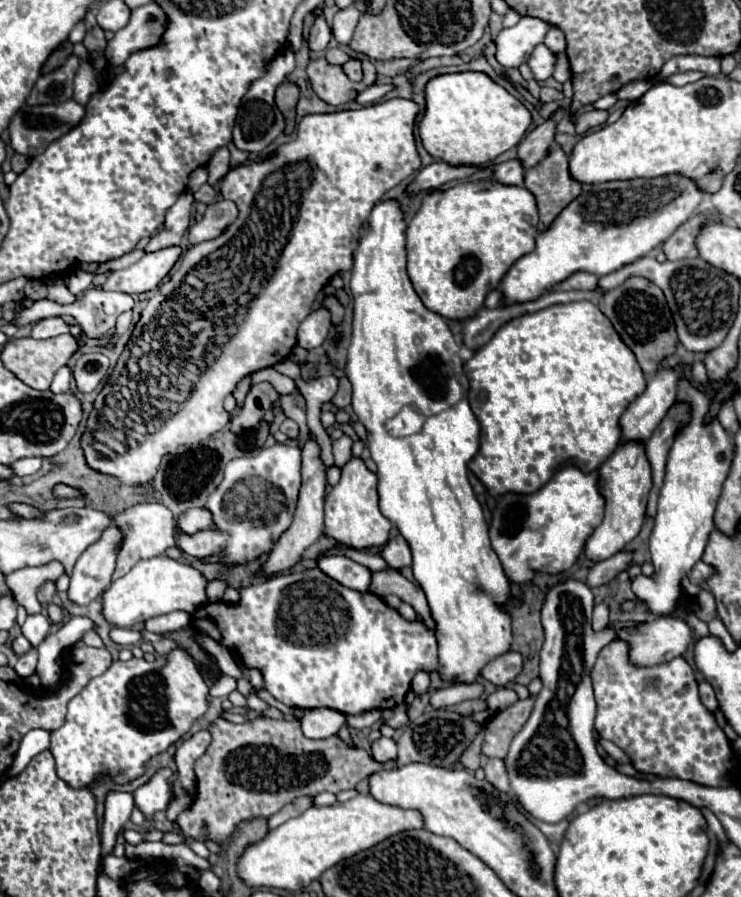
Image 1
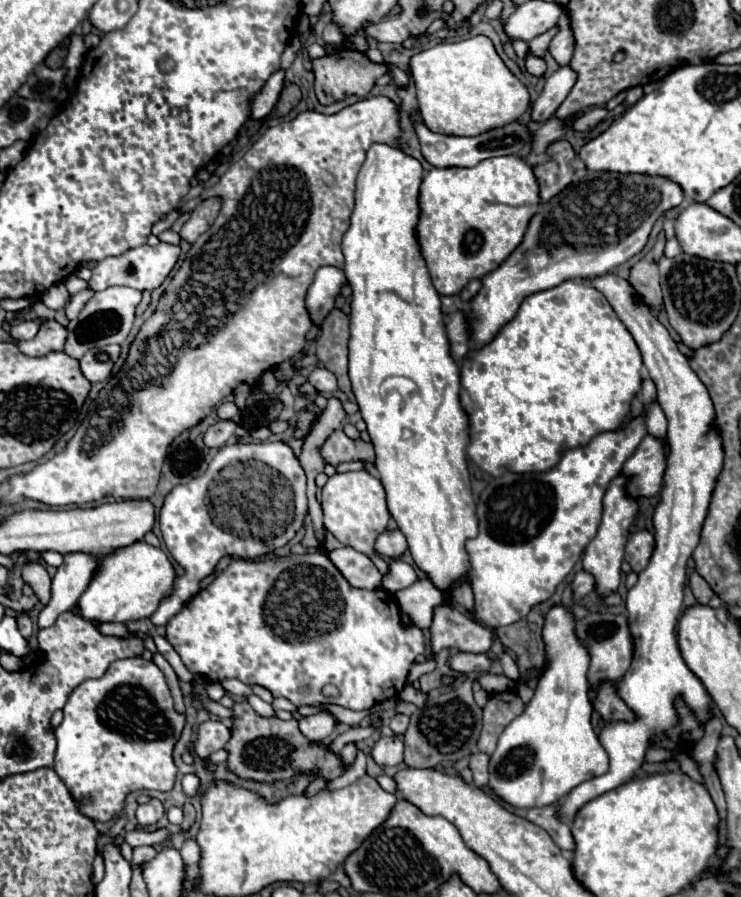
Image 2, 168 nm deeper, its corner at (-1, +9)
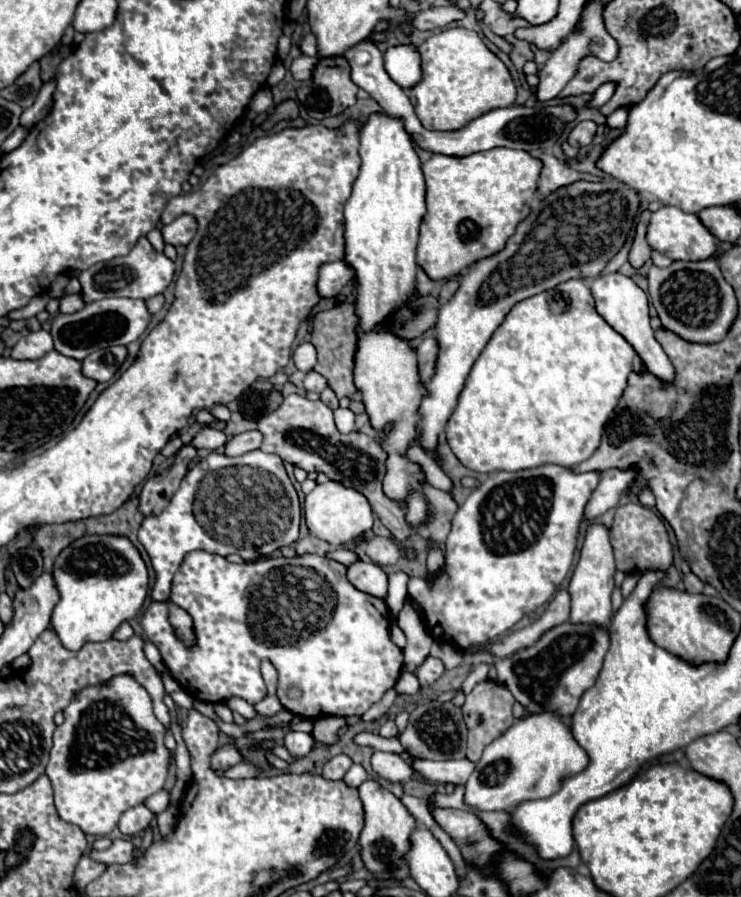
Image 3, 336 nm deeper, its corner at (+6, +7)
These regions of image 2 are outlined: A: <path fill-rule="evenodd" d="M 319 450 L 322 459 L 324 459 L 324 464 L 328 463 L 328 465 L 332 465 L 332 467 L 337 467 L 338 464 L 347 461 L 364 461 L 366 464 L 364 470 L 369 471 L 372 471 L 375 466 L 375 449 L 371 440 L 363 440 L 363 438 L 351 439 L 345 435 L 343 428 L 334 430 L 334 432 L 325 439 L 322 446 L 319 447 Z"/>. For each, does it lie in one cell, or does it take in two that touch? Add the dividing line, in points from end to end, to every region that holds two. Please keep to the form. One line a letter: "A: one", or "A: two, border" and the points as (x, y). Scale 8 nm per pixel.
A: one

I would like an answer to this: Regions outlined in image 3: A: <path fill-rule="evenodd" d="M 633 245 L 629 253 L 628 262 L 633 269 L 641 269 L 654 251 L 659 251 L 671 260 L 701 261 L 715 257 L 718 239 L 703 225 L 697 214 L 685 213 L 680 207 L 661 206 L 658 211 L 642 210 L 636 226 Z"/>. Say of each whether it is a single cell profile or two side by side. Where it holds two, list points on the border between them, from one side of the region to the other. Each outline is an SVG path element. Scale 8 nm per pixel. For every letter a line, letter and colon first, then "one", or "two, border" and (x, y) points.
A: two, border (652, 212), (649, 215), (645, 237), (648, 244), (654, 250)

